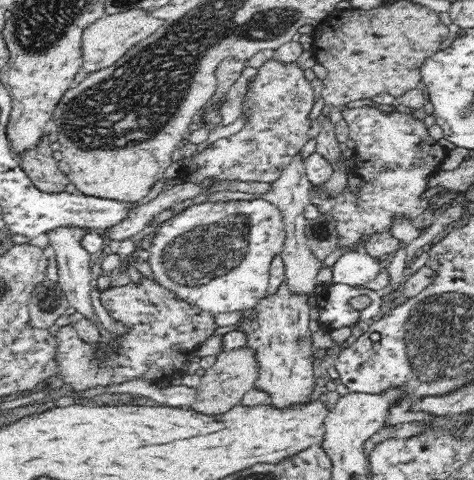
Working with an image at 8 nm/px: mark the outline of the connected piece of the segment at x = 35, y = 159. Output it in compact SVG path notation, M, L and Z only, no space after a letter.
M45 133L36 148L21 152L20 168L27 173L35 188L53 194L53 192L63 192L70 179L68 174L59 170L50 144Z

